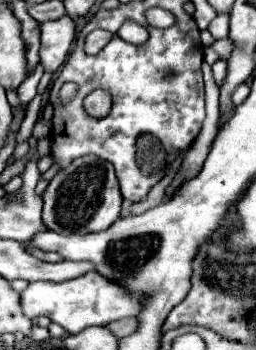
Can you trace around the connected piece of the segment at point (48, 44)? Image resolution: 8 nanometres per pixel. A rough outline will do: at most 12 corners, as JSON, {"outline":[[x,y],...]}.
{"outline":[[68,16],[40,24],[40,60],[56,72],[70,52]]}

